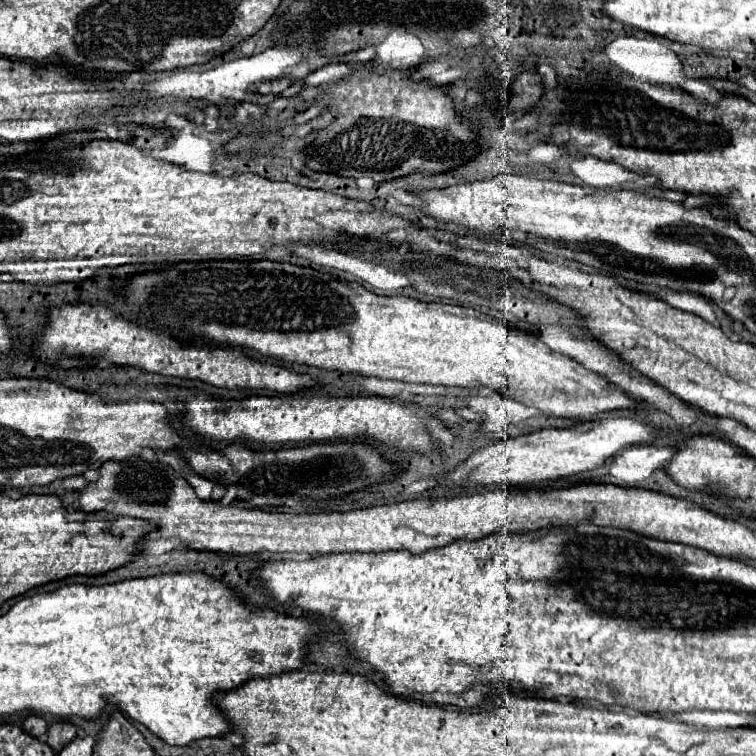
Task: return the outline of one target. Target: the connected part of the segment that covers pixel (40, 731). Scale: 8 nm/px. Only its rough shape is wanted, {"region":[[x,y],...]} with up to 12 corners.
{"region":[[29,714],[23,728],[35,736],[43,738],[47,732],[47,722],[43,716]]}

